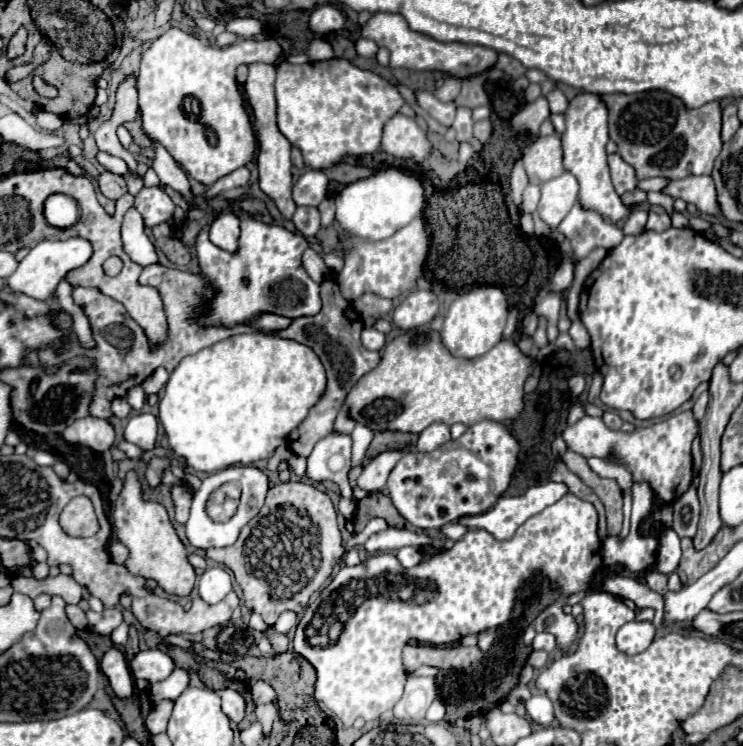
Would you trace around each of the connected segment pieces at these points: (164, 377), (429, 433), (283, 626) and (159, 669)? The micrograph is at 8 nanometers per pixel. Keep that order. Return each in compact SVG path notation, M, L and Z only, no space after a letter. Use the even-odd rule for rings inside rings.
M158 367L156 369L156 373L152 373L152 377L148 377L148 381L144 381L144 391L148 393L148 395L152 395L152 393L158 393L164 385L166 385L166 381L168 381L168 377L170 377L170 373L164 369L164 367Z
M432 423L420 433L420 439L416 443L418 451L432 451L440 447L444 441L450 441L450 427L444 423Z
M292 611L283 612L277 619L275 624L276 631L280 633L288 633L292 628L297 625L297 615Z
M160 649L138 651L130 661L130 671L134 679L146 679L150 683L166 679L174 669L172 659Z

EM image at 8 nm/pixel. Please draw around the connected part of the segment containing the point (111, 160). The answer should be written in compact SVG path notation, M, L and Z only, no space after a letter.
M99 151L97 154L97 160L105 168L105 170L109 170L121 176L128 173L127 165L121 158Z

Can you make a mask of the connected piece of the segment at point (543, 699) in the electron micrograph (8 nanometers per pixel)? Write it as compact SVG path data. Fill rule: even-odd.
M534 695L526 701L526 711L528 711L528 717L546 727L546 725L552 725L554 723L554 707L552 707L552 701L548 699L548 695Z

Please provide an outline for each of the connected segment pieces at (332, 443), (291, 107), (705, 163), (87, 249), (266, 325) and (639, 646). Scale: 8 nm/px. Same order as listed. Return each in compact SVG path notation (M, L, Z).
M330 433L328 437L320 439L314 451L308 455L308 469L306 475L312 481L334 481L340 485L342 491L342 515L352 519L354 501L352 501L352 487L348 483L348 471L352 469L352 437L346 433Z
M348 59L304 65L280 63L276 77L278 127L304 155L310 169L332 167L346 155L368 155L380 147L382 127L404 105L398 89L384 77L352 65Z
M644 91L644 93L610 93L600 95L608 109L610 139L618 145L620 157L628 161L640 179L664 175L670 179L680 179L688 175L706 175L712 171L716 157L722 151L722 105L712 101L700 109L686 109L686 105L664 91Z
M70 237L66 241L42 241L30 249L30 253L20 261L18 269L6 279L6 283L16 293L24 293L40 301L48 301L54 297L58 283L64 281L70 271L80 269L84 263L88 263L92 253L94 249L90 241L80 239L80 237Z
M260 313L258 319L256 319L256 323L258 323L258 327L264 329L266 333L272 333L274 329L284 329L284 327L288 327L290 319L284 317L284 315L276 315L276 313Z
M630 621L620 627L616 635L616 645L628 655L642 653L650 647L656 637L656 625L652 621Z

